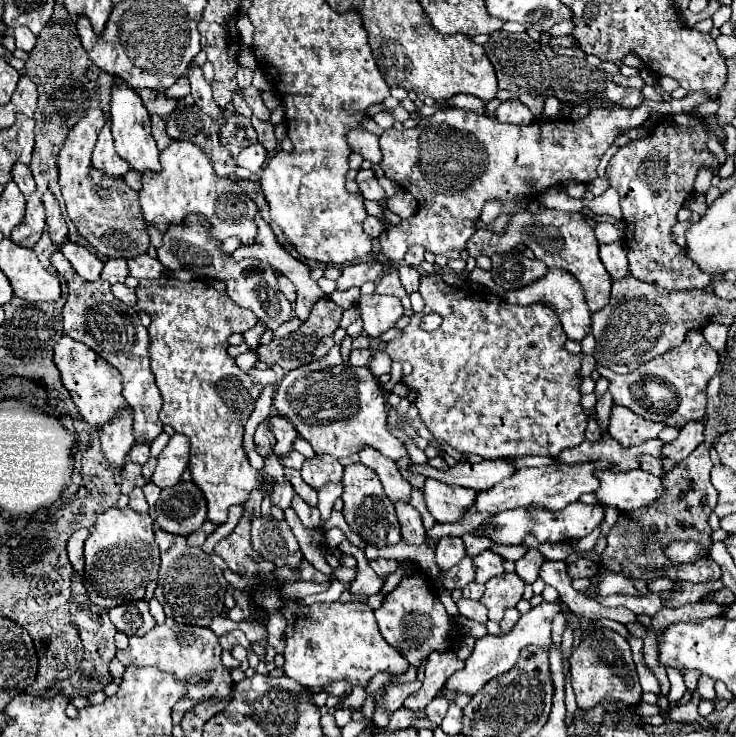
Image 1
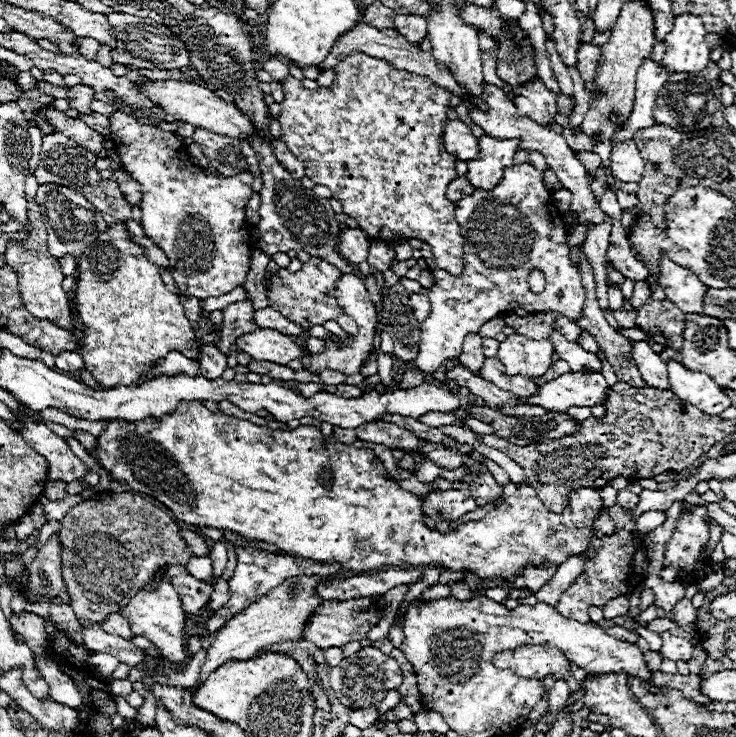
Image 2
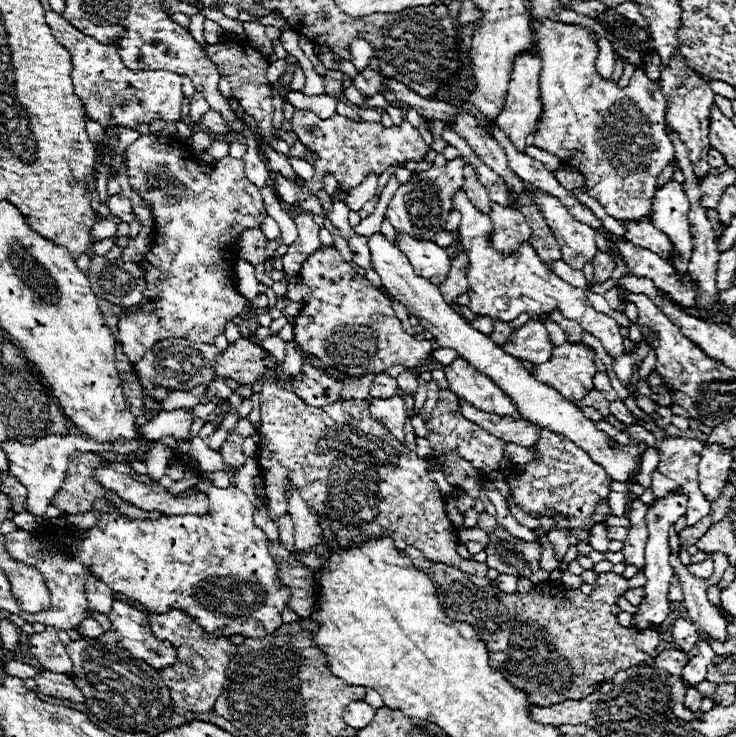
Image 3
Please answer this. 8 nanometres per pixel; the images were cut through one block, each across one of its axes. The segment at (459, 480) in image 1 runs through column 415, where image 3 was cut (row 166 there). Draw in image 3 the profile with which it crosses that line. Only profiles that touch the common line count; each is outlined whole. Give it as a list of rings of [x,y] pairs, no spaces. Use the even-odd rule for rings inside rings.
[[[466,164],[464,166],[464,184],[462,184],[462,190],[466,192],[466,196],[470,198],[470,202],[474,202],[474,206],[478,206],[478,210],[482,210],[482,214],[490,214],[490,196],[488,196],[488,190],[480,184],[476,172],[474,172],[474,166]]]

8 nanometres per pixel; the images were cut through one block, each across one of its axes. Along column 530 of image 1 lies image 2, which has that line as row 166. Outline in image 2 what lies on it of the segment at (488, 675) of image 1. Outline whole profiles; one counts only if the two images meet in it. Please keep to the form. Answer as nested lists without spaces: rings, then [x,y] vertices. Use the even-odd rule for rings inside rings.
[[[632,140],[616,142],[610,154],[610,170],[620,182],[640,182],[644,174],[644,158]]]

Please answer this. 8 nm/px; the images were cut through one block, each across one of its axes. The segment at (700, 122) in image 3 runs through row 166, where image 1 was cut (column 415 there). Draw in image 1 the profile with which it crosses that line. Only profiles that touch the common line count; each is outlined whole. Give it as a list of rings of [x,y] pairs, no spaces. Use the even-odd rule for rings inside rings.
[[[454,650],[432,652],[426,658],[426,678],[422,682],[422,688],[416,694],[408,696],[404,706],[410,710],[424,710],[428,702],[432,702],[444,688],[444,682],[460,668],[464,668],[464,662],[456,656]]]

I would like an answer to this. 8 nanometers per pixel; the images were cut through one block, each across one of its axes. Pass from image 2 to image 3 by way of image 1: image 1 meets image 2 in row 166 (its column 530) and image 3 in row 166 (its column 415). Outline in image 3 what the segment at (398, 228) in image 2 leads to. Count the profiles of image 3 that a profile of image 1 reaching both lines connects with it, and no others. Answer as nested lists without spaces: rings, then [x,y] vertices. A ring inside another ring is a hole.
[[[298,110],[298,112],[294,112],[294,118],[290,122],[292,122],[292,130],[296,132],[298,140],[304,146],[312,148],[318,154],[318,160],[314,162],[314,170],[316,170],[314,178],[306,180],[304,186],[300,186],[300,188],[294,188],[292,180],[288,180],[284,176],[278,176],[278,174],[272,174],[272,178],[270,178],[272,188],[288,204],[304,200],[310,194],[316,194],[322,186],[322,178],[324,178],[326,172],[334,174],[340,188],[348,192],[354,186],[358,186],[370,170],[382,174],[386,168],[402,166],[406,160],[420,162],[420,160],[424,160],[426,152],[430,150],[430,146],[424,142],[420,132],[408,120],[404,120],[400,124],[400,128],[396,128],[396,126],[384,128],[382,124],[374,124],[374,122],[362,122],[362,124],[352,122],[352,120],[348,120],[340,114],[334,114],[328,120],[322,120],[314,112]]]

